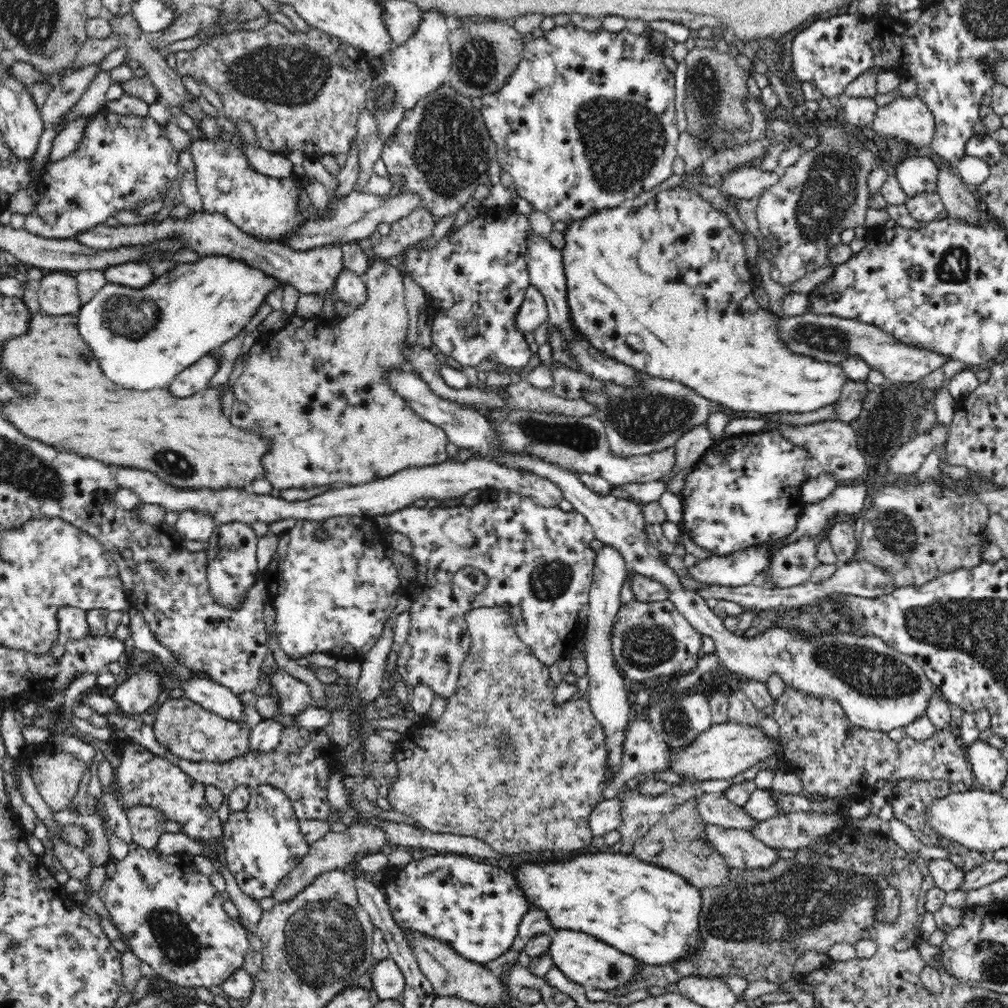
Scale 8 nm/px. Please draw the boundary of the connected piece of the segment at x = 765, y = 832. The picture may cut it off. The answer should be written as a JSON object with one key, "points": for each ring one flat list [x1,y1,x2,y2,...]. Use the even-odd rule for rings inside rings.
{"points":[[812,810,807,813,786,814,786,816,778,814,757,822,748,831,770,848,798,850,798,848,806,848,816,839,842,827,844,822,845,819,833,812]]}

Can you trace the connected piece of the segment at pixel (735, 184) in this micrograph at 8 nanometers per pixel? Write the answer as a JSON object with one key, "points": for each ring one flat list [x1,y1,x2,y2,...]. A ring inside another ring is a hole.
{"points":[[752,166,742,168,725,177,718,177,719,179,722,179,723,193,748,201,760,200,762,194,766,190,770,190,772,186,776,186,779,181,776,172,762,171,762,169]]}

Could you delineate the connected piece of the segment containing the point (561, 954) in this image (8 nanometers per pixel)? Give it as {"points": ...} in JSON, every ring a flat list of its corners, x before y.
{"points":[[572,930,556,932,552,944,550,944,549,953,553,960,553,966,564,973,566,980,587,989,596,988,603,991,626,986,632,980,632,976,636,974,636,966,639,964,634,957,620,952,592,935]]}

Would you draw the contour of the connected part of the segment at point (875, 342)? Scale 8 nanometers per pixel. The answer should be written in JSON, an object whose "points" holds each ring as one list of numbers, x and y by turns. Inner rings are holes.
{"points":[[804,312,802,315,791,316,780,314,777,315,777,320,782,339,796,354,808,355,816,360,837,365,840,365,844,359,860,357,870,367,870,370,880,371,886,377,888,384,918,383,930,372,934,372,953,359,935,350,904,344,881,328,854,319]]}

